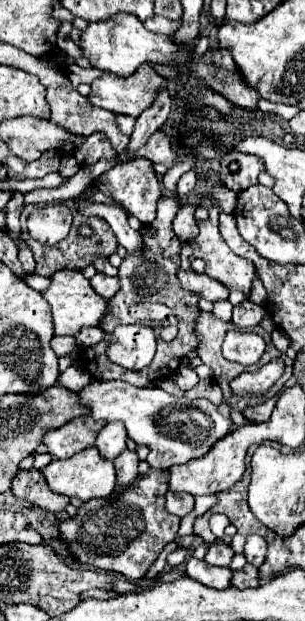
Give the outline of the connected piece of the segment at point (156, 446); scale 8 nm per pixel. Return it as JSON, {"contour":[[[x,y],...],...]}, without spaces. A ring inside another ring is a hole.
{"contour":[[[93,380],[83,392],[79,392],[83,404],[91,406],[95,420],[121,420],[127,436],[135,444],[149,448],[147,462],[155,470],[167,470],[175,464],[187,464],[193,458],[203,458],[217,440],[231,432],[231,420],[219,414],[217,406],[205,398],[189,400],[175,398],[161,388],[135,388],[123,380],[97,382]]]}

